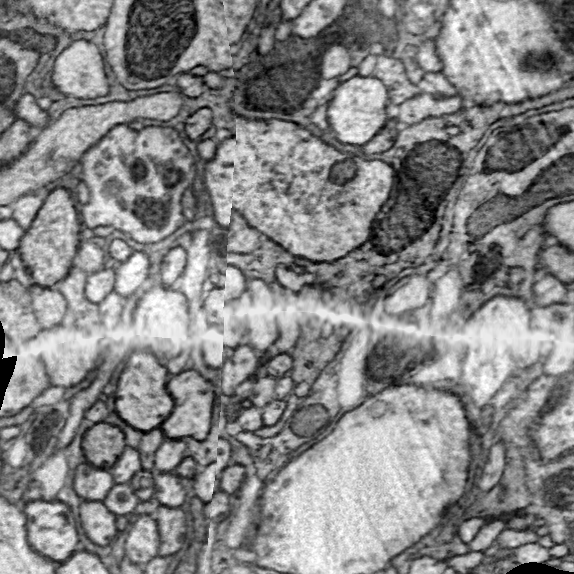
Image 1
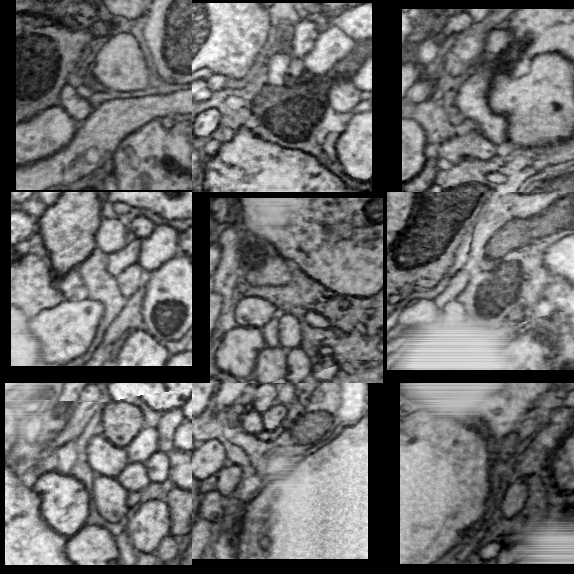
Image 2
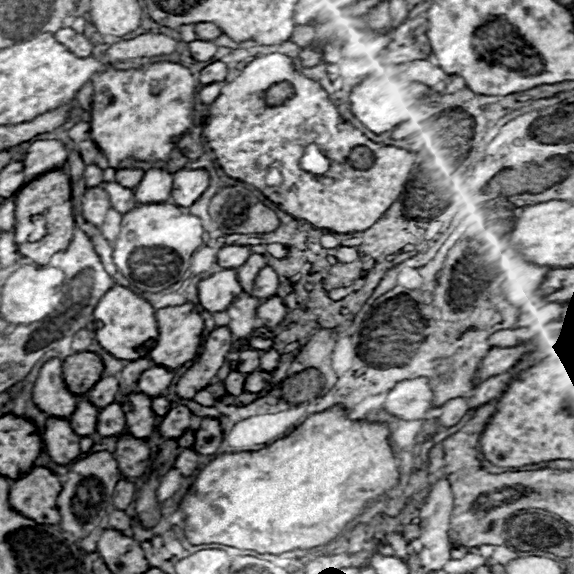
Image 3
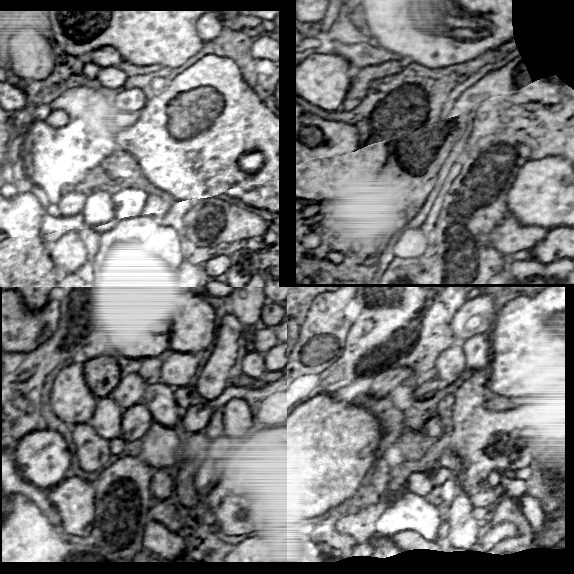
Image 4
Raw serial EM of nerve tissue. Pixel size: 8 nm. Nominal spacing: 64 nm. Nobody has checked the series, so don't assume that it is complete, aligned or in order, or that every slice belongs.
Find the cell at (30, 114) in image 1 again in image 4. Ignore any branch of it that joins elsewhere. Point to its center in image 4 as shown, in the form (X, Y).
(11, 98)

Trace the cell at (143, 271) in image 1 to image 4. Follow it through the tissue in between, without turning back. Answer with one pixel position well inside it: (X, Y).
(99, 211)

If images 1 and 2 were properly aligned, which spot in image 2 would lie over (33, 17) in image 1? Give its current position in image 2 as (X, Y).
(73, 7)

